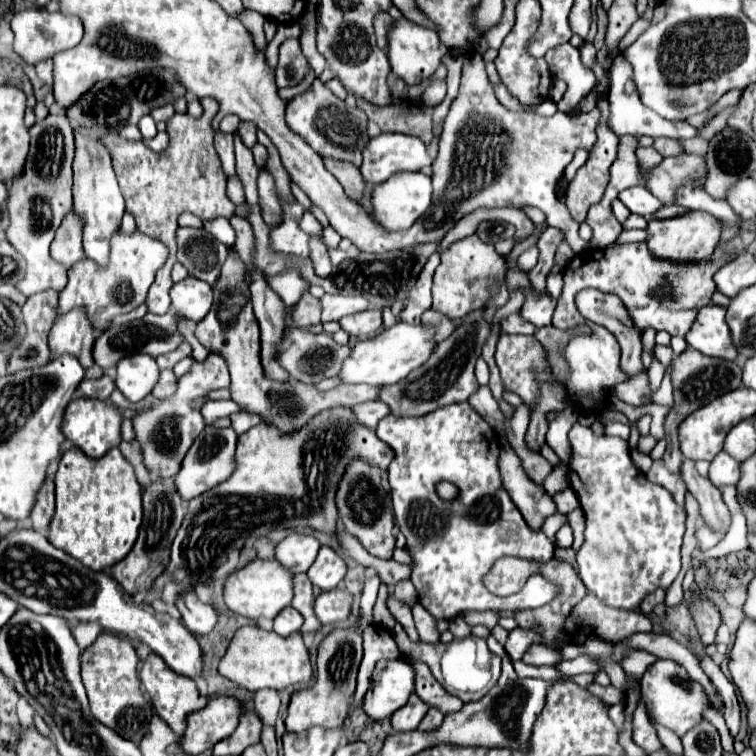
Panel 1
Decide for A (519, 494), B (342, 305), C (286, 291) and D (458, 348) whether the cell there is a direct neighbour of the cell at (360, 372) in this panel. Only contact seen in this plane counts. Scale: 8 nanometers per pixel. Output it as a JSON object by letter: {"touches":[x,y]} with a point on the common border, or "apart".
{"A":"apart","B":"apart","C":"apart","D":{"touches":[412,370]}}

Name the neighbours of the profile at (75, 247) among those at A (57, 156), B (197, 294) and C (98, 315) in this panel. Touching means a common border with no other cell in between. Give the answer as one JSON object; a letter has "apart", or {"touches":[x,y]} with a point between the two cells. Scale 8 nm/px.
{"A":{"touches":[53,239]},"B":"apart","C":{"touches":[76,262]}}

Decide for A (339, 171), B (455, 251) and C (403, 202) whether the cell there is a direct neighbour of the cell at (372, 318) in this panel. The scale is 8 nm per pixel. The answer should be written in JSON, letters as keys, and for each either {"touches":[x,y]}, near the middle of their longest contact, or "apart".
{"A":"apart","B":"apart","C":"apart"}

